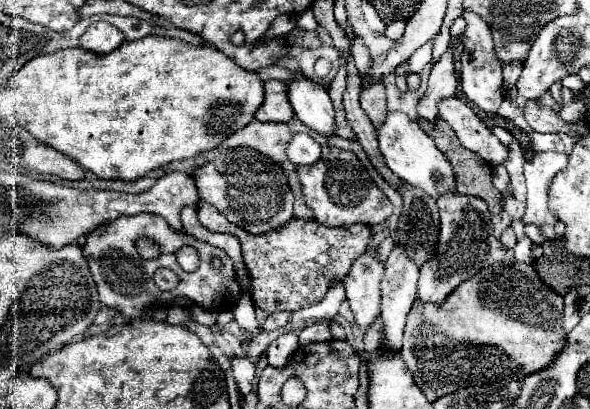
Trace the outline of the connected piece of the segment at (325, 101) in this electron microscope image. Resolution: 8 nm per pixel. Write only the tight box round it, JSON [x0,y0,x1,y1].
[284,76,334,136]

